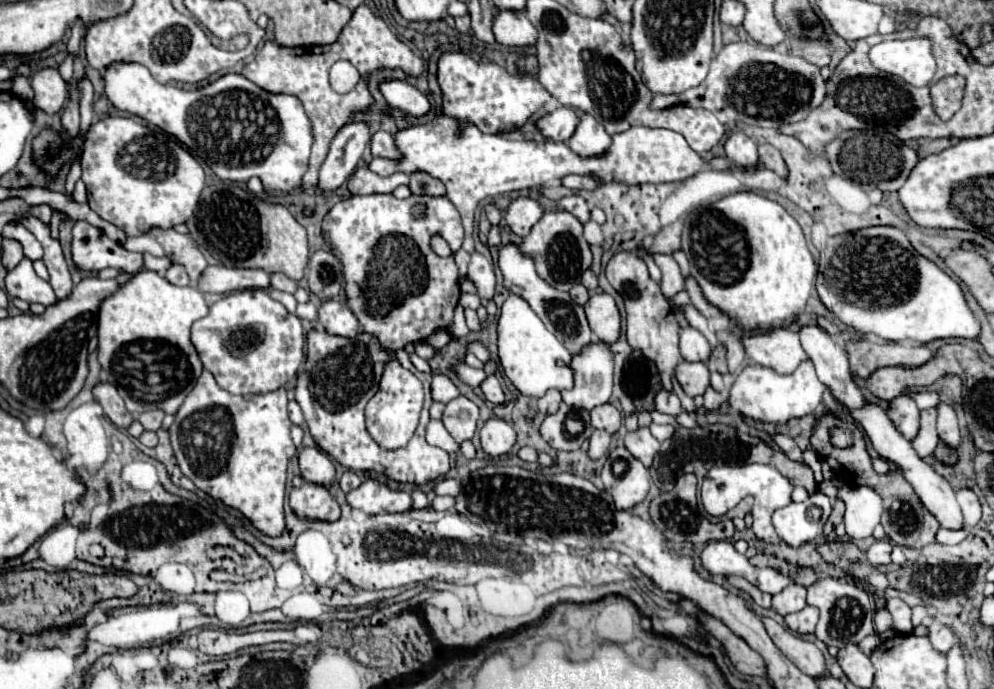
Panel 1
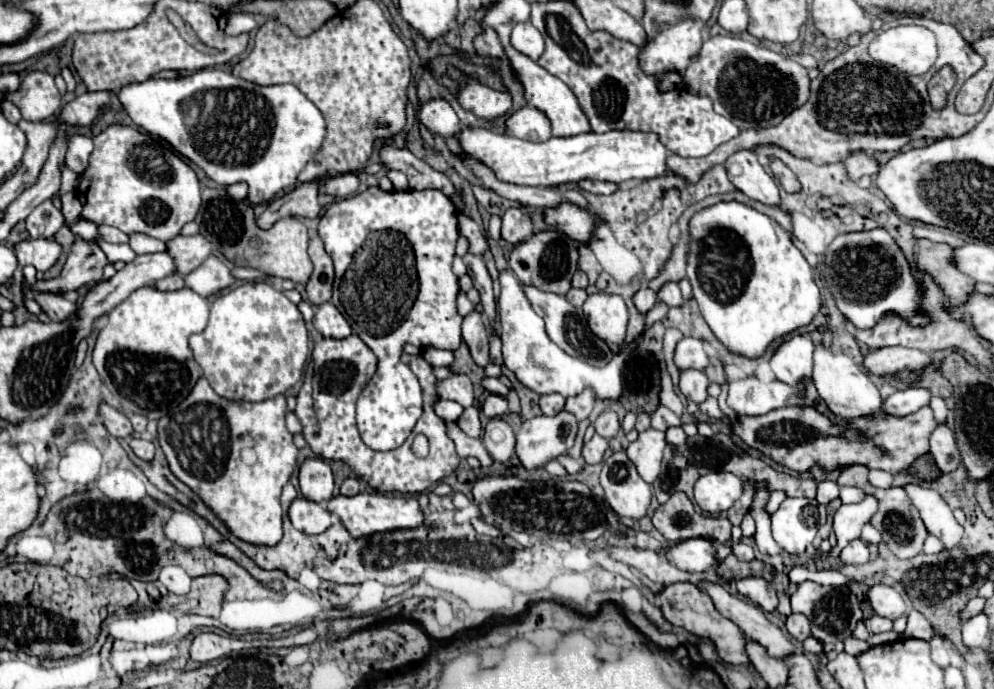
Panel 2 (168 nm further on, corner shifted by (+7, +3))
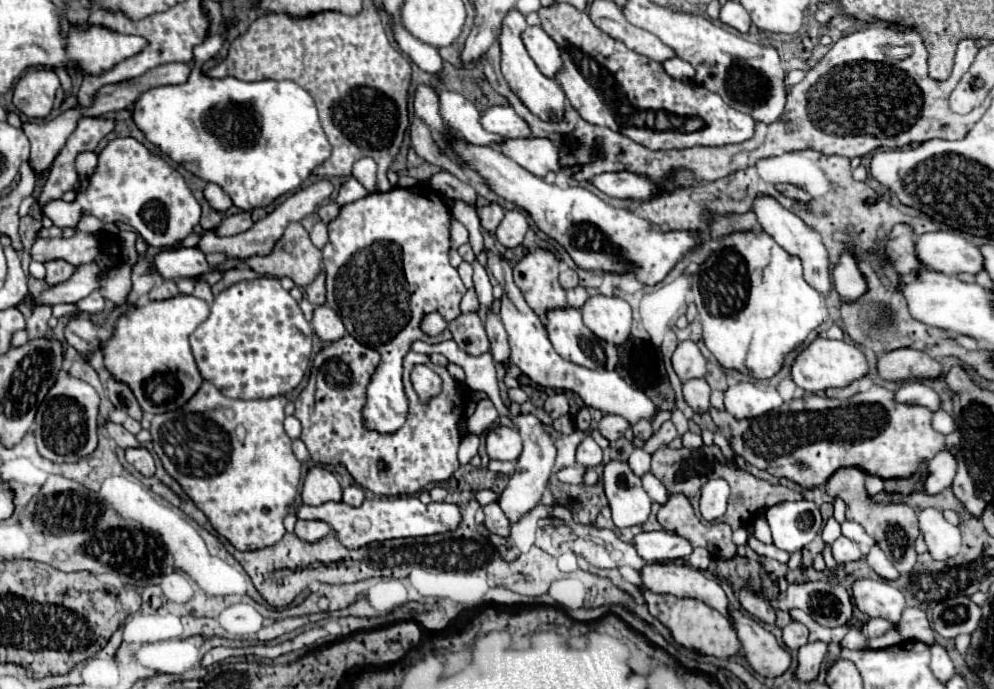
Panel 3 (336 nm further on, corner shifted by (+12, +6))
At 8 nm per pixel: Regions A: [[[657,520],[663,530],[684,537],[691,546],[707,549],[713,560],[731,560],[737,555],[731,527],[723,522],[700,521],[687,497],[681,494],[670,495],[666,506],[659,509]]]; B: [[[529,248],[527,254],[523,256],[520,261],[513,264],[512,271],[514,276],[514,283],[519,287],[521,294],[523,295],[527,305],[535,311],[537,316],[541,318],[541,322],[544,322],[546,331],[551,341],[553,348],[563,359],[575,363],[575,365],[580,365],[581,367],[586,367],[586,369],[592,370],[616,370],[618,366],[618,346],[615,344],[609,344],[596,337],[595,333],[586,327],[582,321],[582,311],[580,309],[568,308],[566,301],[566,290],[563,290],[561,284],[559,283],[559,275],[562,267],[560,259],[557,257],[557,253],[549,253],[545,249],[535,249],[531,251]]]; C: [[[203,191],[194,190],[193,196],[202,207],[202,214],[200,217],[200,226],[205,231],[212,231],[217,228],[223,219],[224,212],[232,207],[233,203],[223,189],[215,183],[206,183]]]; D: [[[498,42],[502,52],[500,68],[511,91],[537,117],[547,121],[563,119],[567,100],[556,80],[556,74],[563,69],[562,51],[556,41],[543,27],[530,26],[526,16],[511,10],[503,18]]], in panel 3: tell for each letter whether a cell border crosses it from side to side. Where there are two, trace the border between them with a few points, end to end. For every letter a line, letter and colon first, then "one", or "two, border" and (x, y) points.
A: one
B: two, border (567, 308), (551, 310), (546, 315), (545, 322)
C: two, border (202, 191), (204, 199), (208, 204), (223, 214)
D: two, border (529, 25), (521, 34), (522, 43), (534, 64), (546, 76), (555, 79)

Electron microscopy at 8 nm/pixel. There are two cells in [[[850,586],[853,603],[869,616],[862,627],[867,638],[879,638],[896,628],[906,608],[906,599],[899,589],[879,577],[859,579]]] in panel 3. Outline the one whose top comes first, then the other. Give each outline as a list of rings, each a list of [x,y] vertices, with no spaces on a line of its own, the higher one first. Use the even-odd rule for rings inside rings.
[[[879,577],[864,578],[851,582],[851,598],[869,618],[880,618],[896,624],[906,608],[906,599],[891,582]]]
[[[869,618],[864,623],[862,630],[867,638],[874,639],[881,637],[881,635],[886,635],[888,631],[894,628],[896,628],[896,624],[891,623],[891,621],[880,618]]]

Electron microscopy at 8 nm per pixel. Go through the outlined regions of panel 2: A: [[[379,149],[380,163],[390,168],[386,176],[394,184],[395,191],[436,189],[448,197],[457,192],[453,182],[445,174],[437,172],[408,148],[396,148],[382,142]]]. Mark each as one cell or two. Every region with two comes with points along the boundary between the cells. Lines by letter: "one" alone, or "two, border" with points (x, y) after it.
A: two, border (390, 169), (401, 171), (407, 179), (409, 188)

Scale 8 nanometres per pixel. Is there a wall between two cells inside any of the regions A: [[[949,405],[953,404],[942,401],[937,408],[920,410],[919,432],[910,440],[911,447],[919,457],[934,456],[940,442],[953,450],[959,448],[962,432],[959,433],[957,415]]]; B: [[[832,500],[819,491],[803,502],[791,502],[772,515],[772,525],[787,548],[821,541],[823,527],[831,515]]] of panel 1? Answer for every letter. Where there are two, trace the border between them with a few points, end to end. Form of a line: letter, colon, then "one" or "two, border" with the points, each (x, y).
A: two, border (937, 408), (935, 430), (940, 441)
B: one

